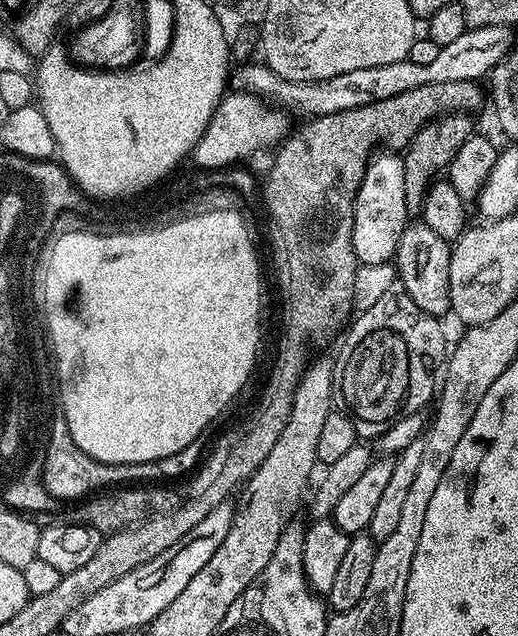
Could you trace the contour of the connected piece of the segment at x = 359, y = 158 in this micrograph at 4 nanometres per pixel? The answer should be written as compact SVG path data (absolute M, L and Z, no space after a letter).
M473 80L417 86L417 90L405 90L405 94L397 94L394 98L369 102L369 106L357 106L353 110L341 110L337 114L308 119L300 123L303 125L295 133L292 131L289 138L278 145L279 153L271 164L267 185L262 185L261 188L261 200L265 205L265 212L271 215L272 220L271 244L275 247L275 272L279 275L279 292L283 295L283 320L287 323L287 341L284 342L283 349L267 376L267 385L259 396L259 405L256 406L255 413L248 418L243 433L235 440L235 445L228 450L223 469L200 490L199 496L193 497L192 500L184 499L178 508L164 512L162 516L153 516L132 527L123 528L120 532L110 533L97 550L97 554L93 554L93 558L89 558L85 566L81 566L83 572L129 574L129 570L137 570L137 566L157 558L157 554L165 554L169 546L181 542L181 538L185 538L185 534L189 534L193 526L198 526L207 515L217 510L217 506L228 503L235 488L236 492L242 489L252 474L259 469L261 462L269 458L269 450L277 446L277 438L281 438L281 430L285 430L285 422L289 422L289 410L293 410L293 394L309 363L306 344L310 340L323 340L326 336L333 335L339 327L342 329L353 312L354 276L360 267L353 250L353 210L355 195L363 181L369 157L373 150L380 146L387 150L406 149L407 143L415 137L417 130L421 130L423 124L436 116L449 112L474 113L474 108L485 104L484 89L482 92L479 87Z

